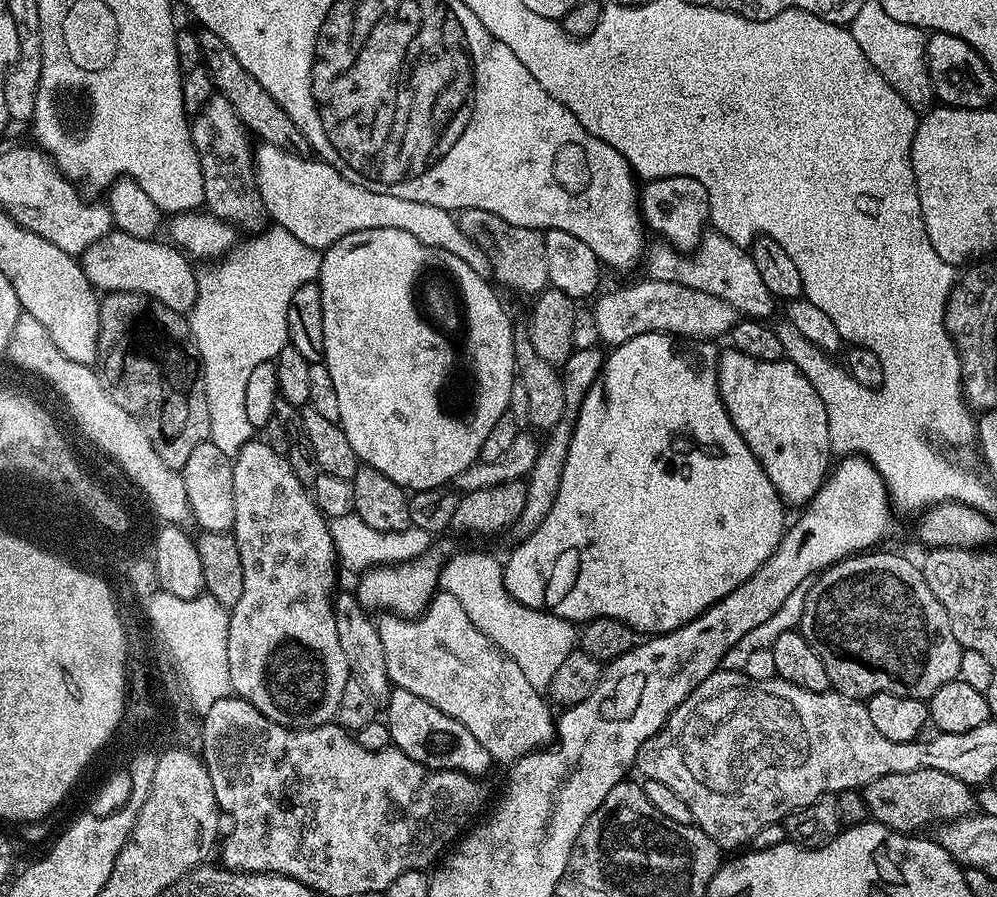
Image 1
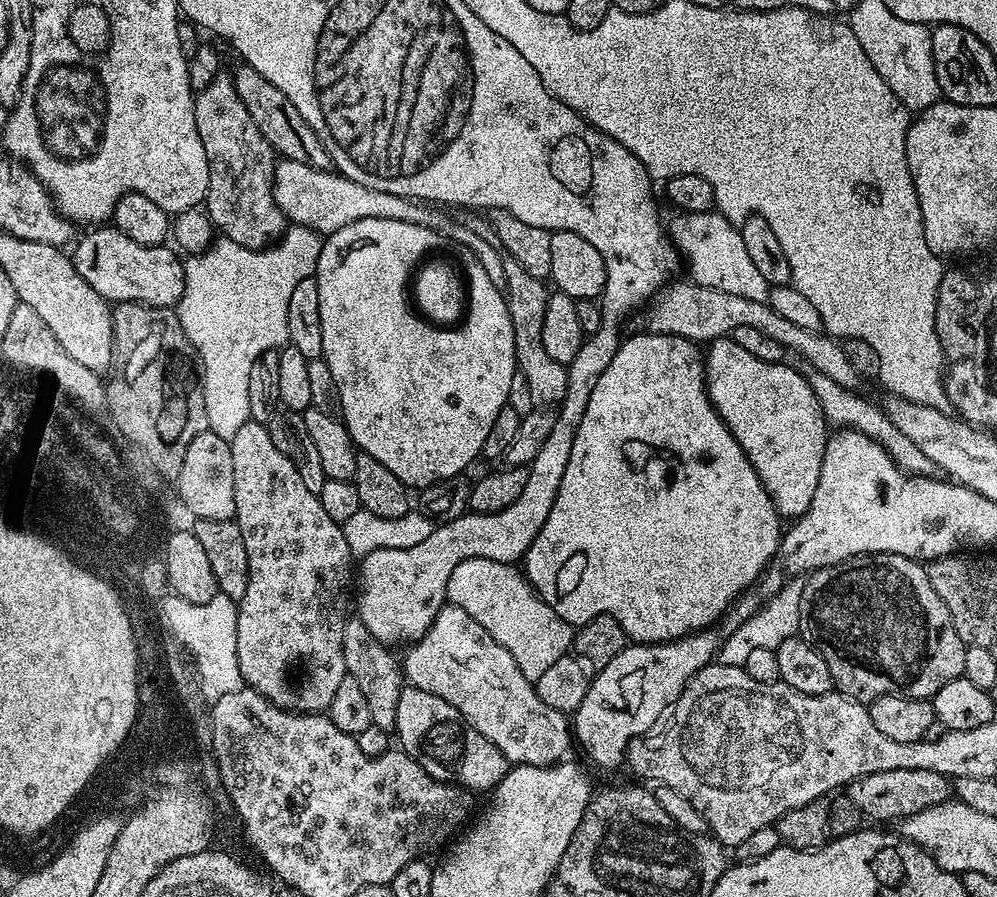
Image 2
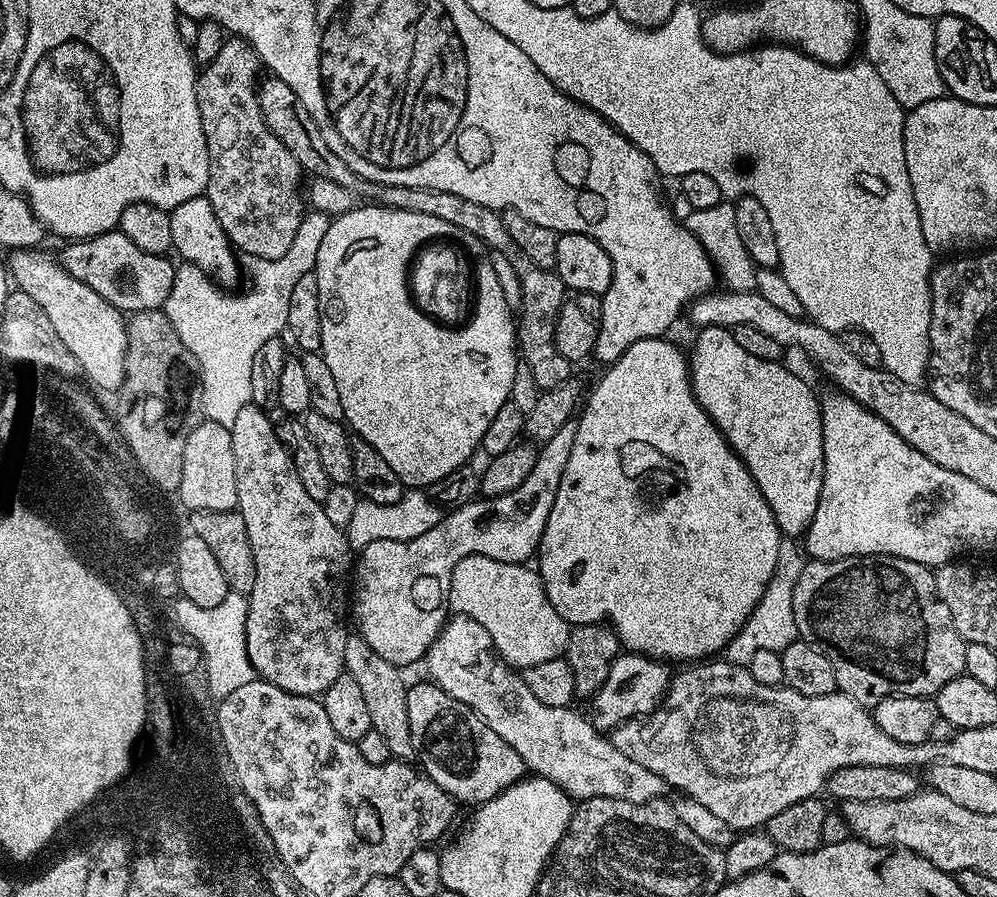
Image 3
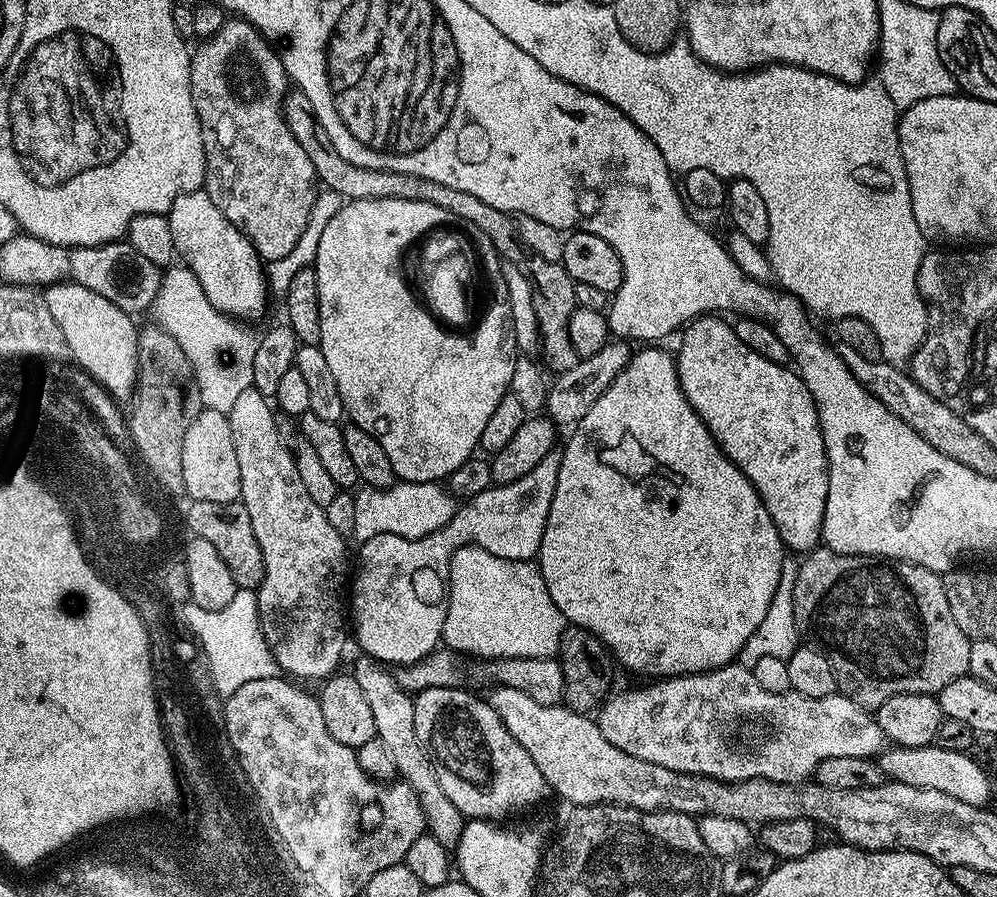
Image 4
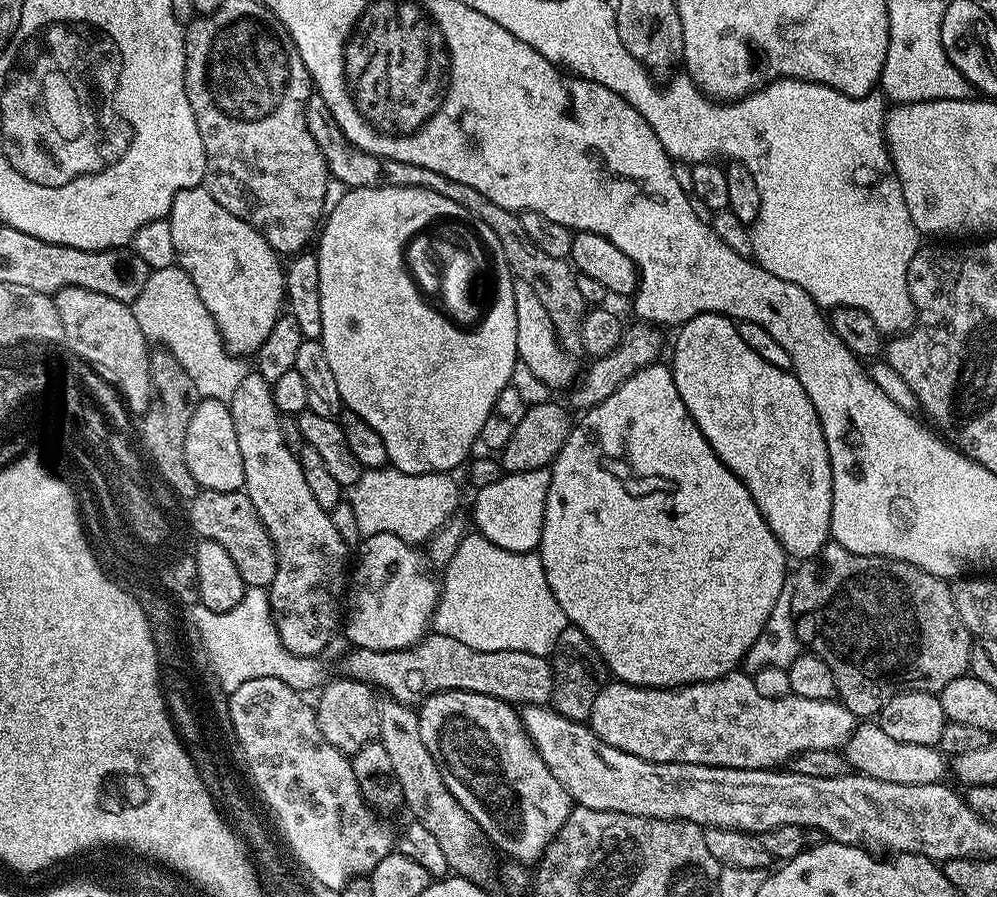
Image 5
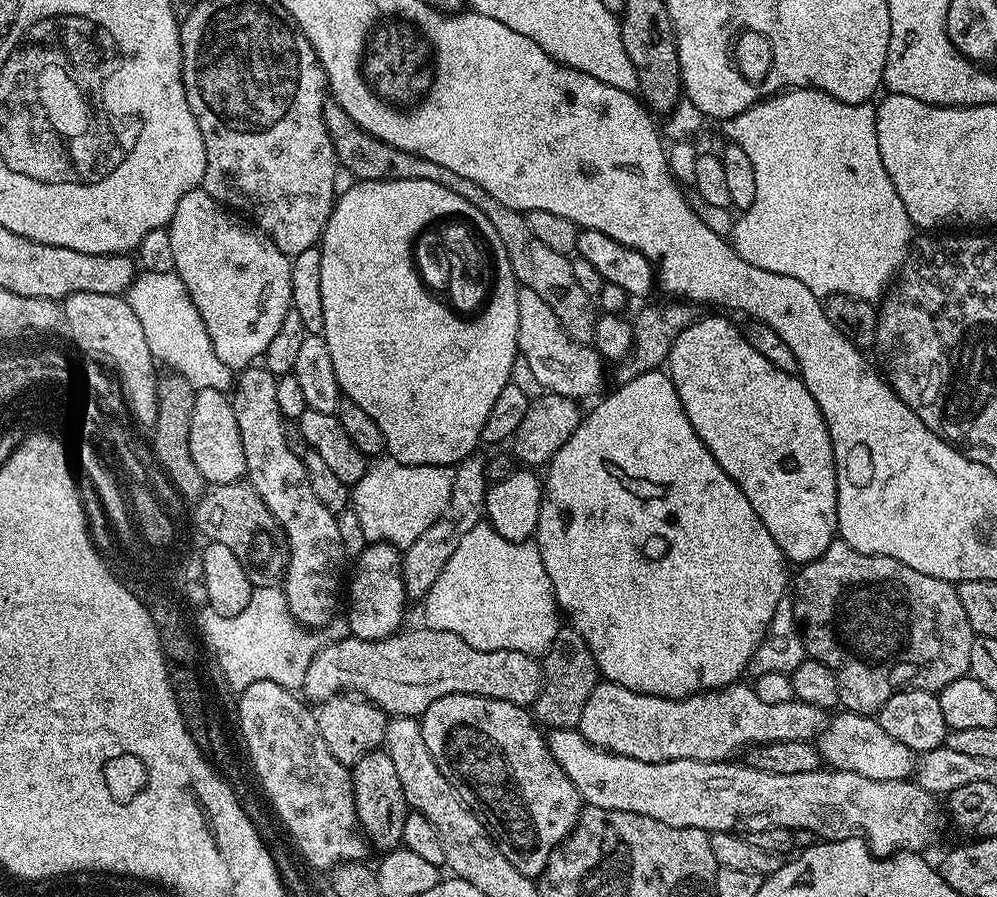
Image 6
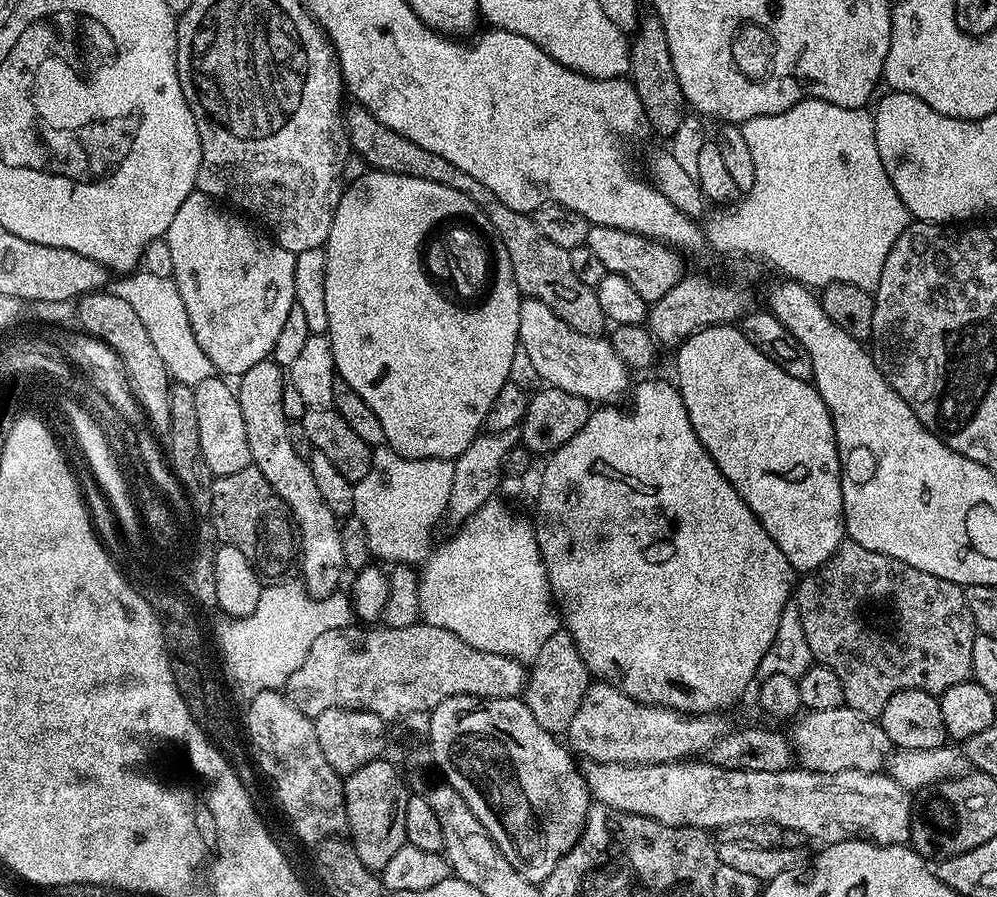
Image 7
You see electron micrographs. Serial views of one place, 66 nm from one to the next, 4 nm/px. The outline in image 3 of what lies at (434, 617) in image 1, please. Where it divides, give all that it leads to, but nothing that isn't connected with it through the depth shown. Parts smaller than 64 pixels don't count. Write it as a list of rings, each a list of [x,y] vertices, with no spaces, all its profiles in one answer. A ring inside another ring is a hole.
[[[453,615],[445,623],[444,629],[430,646],[426,657],[428,664],[427,679],[437,684],[442,691],[450,694],[450,698],[458,698],[466,706],[470,706],[483,718],[486,726],[506,742],[506,746],[514,746],[518,756],[522,758],[525,769],[529,773],[544,776],[554,782],[573,801],[583,802],[590,798],[622,798],[626,802],[646,802],[658,800],[669,791],[669,785],[654,770],[646,770],[646,766],[638,766],[631,758],[626,758],[618,746],[614,746],[611,739],[599,729],[593,727],[587,715],[579,716],[575,707],[559,708],[546,706],[546,702],[538,702],[534,694],[530,694],[530,686],[526,686],[523,675],[517,674],[509,665],[505,664],[492,649],[492,639],[474,618]]]

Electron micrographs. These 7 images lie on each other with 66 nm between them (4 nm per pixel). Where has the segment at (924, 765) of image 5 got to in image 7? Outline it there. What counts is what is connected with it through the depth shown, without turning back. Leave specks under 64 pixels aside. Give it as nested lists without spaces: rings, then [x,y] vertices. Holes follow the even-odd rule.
[[[847,706],[834,710],[805,711],[796,722],[790,731],[792,751],[799,767],[807,772],[879,772],[885,767],[884,763],[889,763],[888,755],[894,752],[892,741],[875,719],[863,716],[858,710]]]

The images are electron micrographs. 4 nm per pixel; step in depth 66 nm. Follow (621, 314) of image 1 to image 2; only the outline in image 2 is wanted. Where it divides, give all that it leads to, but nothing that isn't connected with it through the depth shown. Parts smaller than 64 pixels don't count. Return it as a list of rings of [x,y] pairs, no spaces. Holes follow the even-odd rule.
[[[693,282],[686,284],[669,283],[651,301],[648,312],[647,331],[661,336],[675,336],[682,340],[693,342],[711,342],[720,340],[724,336],[731,336],[738,326],[751,326],[757,328],[761,334],[774,338],[789,353],[797,352],[798,355],[808,360],[807,365],[826,374],[828,378],[838,382],[838,386],[859,389],[862,378],[850,366],[846,359],[843,343],[833,338],[828,332],[821,330],[802,330],[802,326],[794,326],[782,314],[774,314],[774,310],[767,303],[750,301],[747,298],[726,294],[723,290],[711,289],[710,286],[702,286]]]

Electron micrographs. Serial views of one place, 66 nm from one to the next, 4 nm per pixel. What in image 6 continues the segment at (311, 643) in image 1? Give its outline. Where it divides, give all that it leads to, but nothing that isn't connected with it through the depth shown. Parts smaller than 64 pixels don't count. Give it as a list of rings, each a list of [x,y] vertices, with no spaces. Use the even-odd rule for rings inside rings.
[[[249,366],[239,373],[234,380],[234,391],[231,393],[234,418],[238,418],[238,434],[242,434],[242,454],[246,454],[246,480],[252,485],[252,489],[266,502],[270,514],[280,524],[288,540],[288,571],[284,573],[282,589],[285,600],[289,606],[289,612],[293,618],[308,630],[320,628],[332,620],[336,612],[336,603],[342,600],[342,585],[346,580],[346,568],[344,572],[344,560],[346,553],[342,546],[342,537],[338,534],[338,522],[335,515],[318,502],[314,490],[310,486],[310,478],[306,474],[306,466],[286,446],[286,437],[283,433],[285,419],[278,410],[278,386],[277,376],[263,366]]]

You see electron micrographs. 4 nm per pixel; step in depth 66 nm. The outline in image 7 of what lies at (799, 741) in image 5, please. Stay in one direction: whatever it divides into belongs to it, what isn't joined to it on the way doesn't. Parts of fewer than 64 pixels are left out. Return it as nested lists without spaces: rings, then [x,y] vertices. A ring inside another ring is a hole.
[[[603,682],[589,683],[586,694],[578,706],[578,714],[570,722],[566,740],[577,753],[581,752],[588,762],[597,764],[671,764],[685,758],[696,758],[707,753],[708,748],[726,731],[725,717],[720,714],[689,716],[675,712],[672,708],[661,708],[658,704],[643,704],[620,691],[615,684]]]

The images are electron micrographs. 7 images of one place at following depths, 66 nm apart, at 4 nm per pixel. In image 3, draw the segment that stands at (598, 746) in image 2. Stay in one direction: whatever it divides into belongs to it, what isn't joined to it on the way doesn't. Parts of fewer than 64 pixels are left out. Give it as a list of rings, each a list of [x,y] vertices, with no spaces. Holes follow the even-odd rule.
[[[625,651],[616,657],[610,666],[610,674],[606,674],[606,682],[591,697],[592,712],[590,719],[593,727],[599,730],[611,730],[634,720],[649,716],[660,707],[670,683],[669,665],[662,660],[654,660],[651,656],[640,656],[637,652]]]

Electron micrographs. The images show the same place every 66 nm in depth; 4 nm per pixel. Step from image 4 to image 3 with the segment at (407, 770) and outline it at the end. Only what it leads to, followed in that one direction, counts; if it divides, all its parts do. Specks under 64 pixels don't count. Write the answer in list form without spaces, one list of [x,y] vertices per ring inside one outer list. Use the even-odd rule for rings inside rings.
[[[358,634],[349,635],[344,655],[344,672],[354,678],[356,685],[362,689],[362,695],[370,714],[372,731],[382,734],[386,746],[390,746],[393,757],[405,762],[411,761],[414,756],[412,739],[410,738],[410,714],[406,710],[406,698],[409,685],[404,684],[400,677],[401,669],[397,665],[386,662],[382,654],[377,654]]]

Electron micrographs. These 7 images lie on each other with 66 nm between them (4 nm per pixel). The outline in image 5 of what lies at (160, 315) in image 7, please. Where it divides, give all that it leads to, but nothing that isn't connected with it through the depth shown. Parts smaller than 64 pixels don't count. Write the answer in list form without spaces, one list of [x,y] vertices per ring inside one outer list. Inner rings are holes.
[[[172,264],[165,269],[149,271],[145,289],[130,307],[145,338],[182,362],[182,370],[194,378],[196,393],[205,400],[227,402],[232,399],[234,390],[238,390],[242,378],[248,375],[249,365],[244,365],[247,363],[232,355],[224,345],[210,310],[206,310],[186,270]]]

